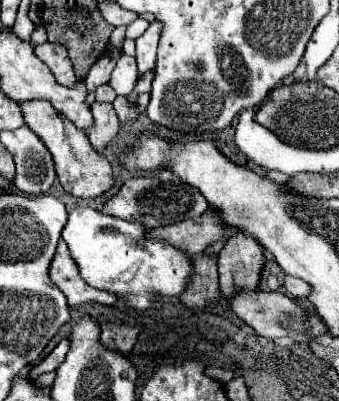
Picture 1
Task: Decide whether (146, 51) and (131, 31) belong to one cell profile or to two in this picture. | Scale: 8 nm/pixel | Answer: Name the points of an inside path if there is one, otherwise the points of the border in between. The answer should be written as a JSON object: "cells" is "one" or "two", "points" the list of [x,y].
{"cells":"two","points":[[136,40],[149,28],[151,22]]}

